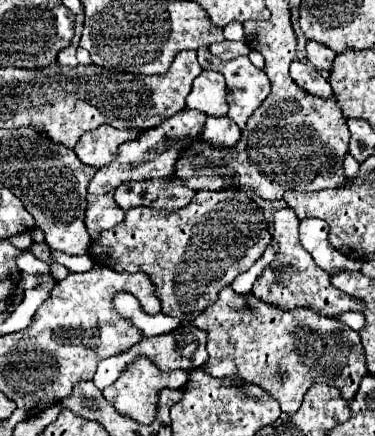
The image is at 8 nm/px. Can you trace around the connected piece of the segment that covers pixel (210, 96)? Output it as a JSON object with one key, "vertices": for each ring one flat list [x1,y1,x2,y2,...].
{"vertices":[[204,69,192,85,190,95,186,97,186,107,198,109,204,115,226,115,228,101,226,101,226,85,224,77,212,69]]}

